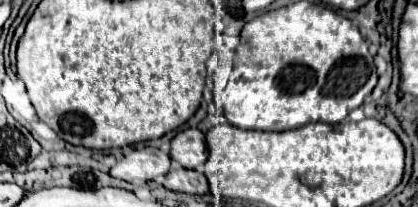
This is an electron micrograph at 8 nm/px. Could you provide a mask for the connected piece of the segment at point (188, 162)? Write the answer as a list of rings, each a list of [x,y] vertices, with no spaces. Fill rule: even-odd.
[[[189,127],[179,131],[171,139],[171,159],[175,159],[185,169],[203,169],[209,151],[205,143],[205,133],[197,127]]]

